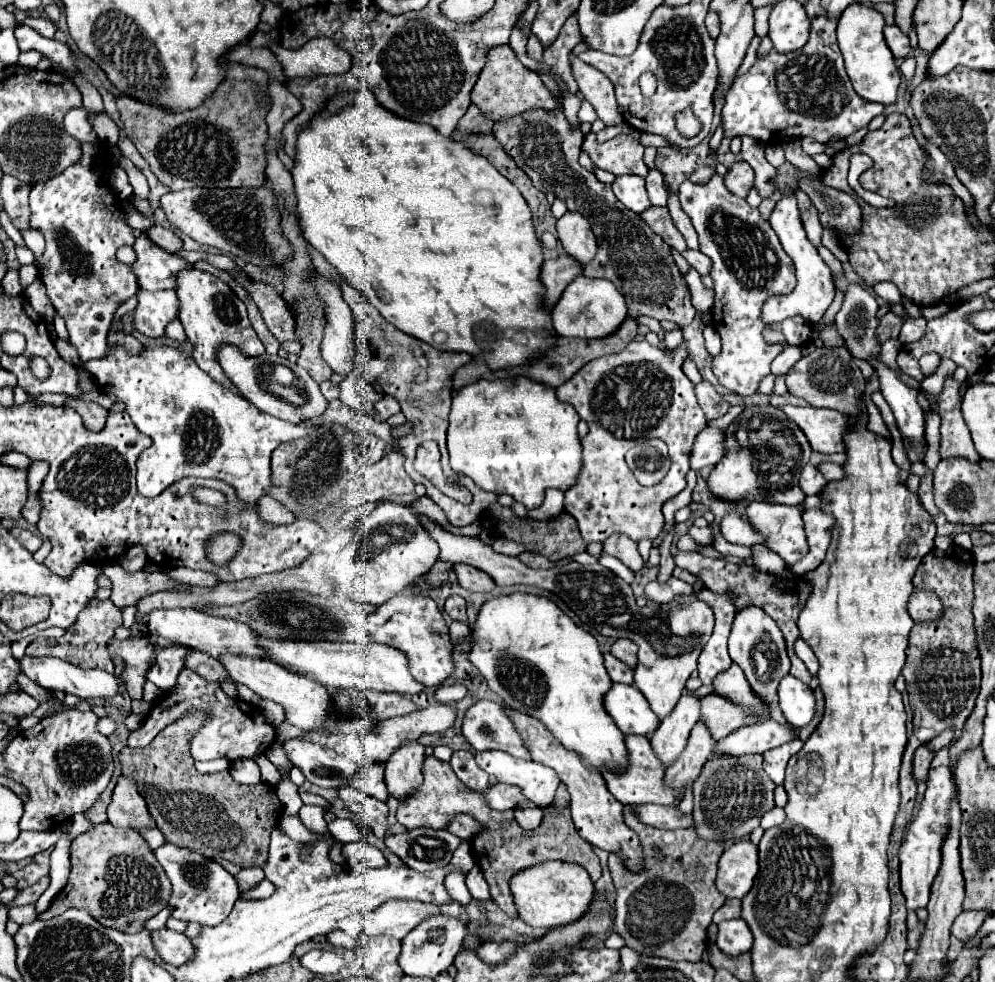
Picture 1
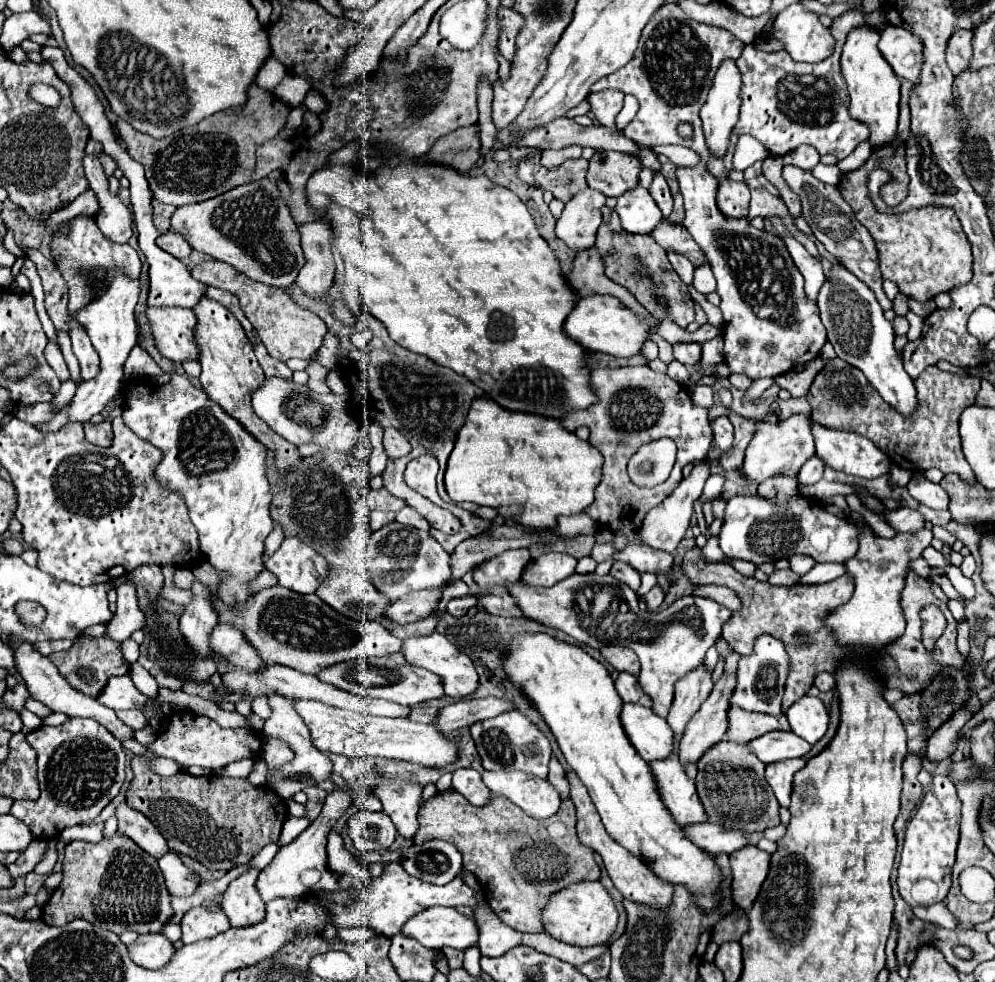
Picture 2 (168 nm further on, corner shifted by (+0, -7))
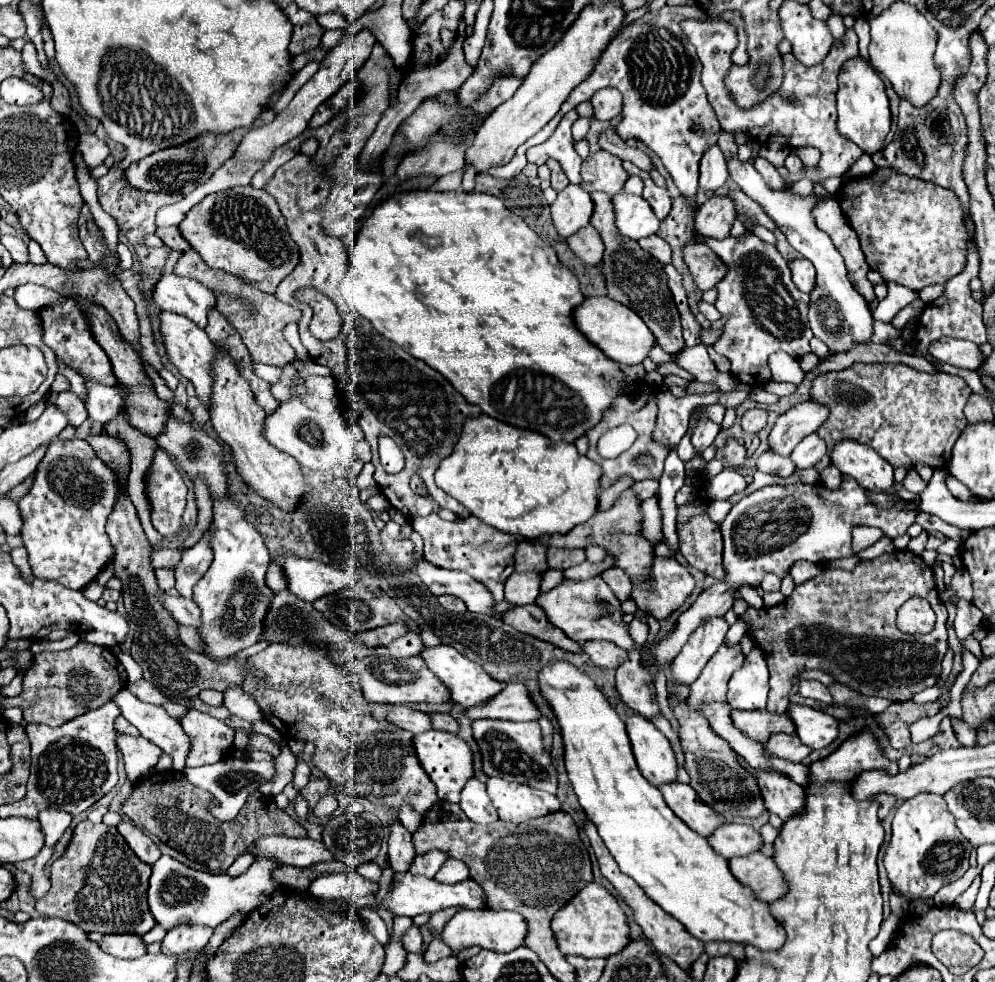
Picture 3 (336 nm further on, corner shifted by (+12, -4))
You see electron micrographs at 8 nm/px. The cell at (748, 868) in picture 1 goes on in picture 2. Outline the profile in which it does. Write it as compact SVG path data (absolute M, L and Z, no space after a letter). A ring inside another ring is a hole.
M747 845L731 853L729 861L731 861L731 873L733 873L733 883L731 883L733 903L739 909L749 911L769 871L769 853L753 845Z

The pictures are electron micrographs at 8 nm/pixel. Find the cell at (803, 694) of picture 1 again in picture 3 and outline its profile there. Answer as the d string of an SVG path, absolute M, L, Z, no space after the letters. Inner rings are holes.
M791 704L789 714L797 726L797 736L813 750L827 748L839 736L839 720L811 706Z

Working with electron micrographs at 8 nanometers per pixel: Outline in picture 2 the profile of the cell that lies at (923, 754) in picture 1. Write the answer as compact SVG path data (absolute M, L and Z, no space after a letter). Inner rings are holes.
M971 709L957 711L957 715L953 715L953 719L949 719L949 723L945 723L945 727L939 727L929 737L927 751L925 751L925 759L929 763L941 763L957 749L957 733L971 719L971 715L973 715Z

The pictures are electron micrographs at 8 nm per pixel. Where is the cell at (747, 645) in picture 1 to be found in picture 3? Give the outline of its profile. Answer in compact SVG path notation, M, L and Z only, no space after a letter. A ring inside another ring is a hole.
M755 647L745 659L741 670L729 680L727 702L737 710L761 710L767 702L769 671L764 652Z

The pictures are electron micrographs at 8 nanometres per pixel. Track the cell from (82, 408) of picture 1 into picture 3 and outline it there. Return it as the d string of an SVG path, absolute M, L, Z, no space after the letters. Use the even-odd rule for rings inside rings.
M89 436L87 440L95 454L105 462L111 464L111 468L117 472L117 484L119 484L119 494L117 502L107 518L107 534L109 540L113 542L115 548L115 576L123 584L123 602L125 610L133 628L133 644L131 644L131 658L143 668L143 678L151 682L163 696L167 698L195 698L201 690L211 688L225 692L231 686L241 686L243 684L243 664L249 660L253 654L265 650L269 642L259 642L245 652L241 652L237 658L229 658L225 662L217 662L213 658L207 658L205 654L189 650L177 630L177 622L165 608L161 608L157 600L159 586L155 582L155 572L149 564L149 554L151 554L151 544L147 542L147 536L141 528L141 522L137 518L137 510L131 504L125 488L127 488L127 476L129 476L129 452L121 440L111 438L111 436Z

